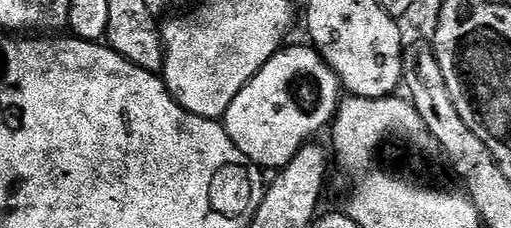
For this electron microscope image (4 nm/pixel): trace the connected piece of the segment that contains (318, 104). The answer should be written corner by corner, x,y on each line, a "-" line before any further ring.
313,45
290,46
278,51
260,68
252,80
244,88
240,88
240,96
232,100
224,119
224,125
228,136
232,136
232,144
248,156
250,162
263,168
281,168
296,156
296,152
307,142
311,141
324,128
331,125
331,121
338,110
340,101
340,83
338,77
332,72
332,68
320,57

